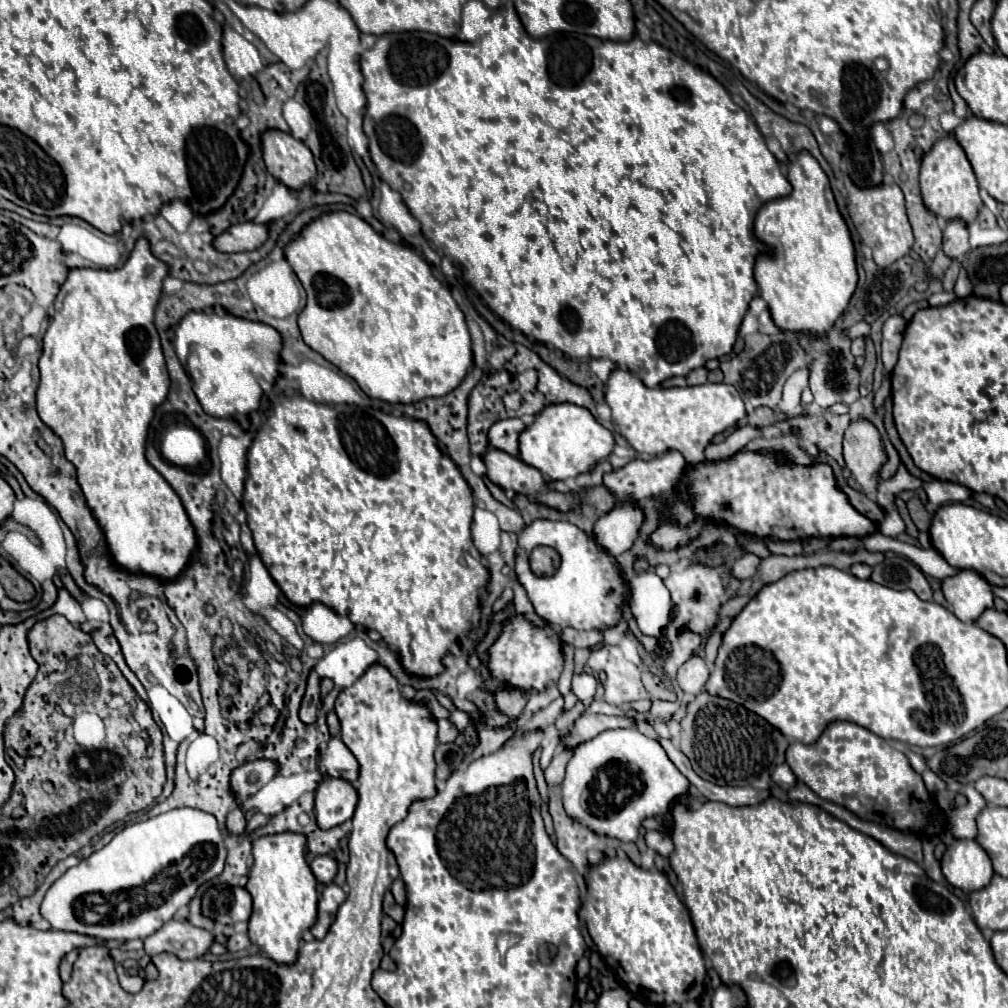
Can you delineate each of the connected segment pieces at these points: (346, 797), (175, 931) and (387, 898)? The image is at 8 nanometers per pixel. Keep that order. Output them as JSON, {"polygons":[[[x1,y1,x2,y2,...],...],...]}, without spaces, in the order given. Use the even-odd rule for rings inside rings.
{"polygons":[[[324,776,314,796,316,796,316,802,314,802,316,822,322,830,334,828,354,816,358,792,348,780]],[[170,920,162,930,144,940,144,950,148,956,172,952,180,960,192,960,206,954,212,942,214,936,208,930,196,928,186,920,184,922]],[[388,890,384,895,382,907,385,915,390,916,398,924,402,923,404,919,405,908,395,902,390,890]]]}

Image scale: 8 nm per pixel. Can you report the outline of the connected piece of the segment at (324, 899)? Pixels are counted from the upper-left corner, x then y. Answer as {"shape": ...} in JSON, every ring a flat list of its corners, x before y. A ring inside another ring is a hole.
{"shape":[[328,884,324,888,324,892,320,896,320,902,318,902,318,920,312,926,312,930,310,930,314,934,314,938,322,940,326,936,330,924,336,918,336,912,340,908,340,902,344,902,344,900,346,900,346,894,344,894,344,890,340,886]]}

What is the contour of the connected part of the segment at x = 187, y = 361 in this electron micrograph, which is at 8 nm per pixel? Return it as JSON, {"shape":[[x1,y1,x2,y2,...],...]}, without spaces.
{"shape":[[186,314,174,338,174,350,186,368,194,392,210,416,232,418,236,414,250,414,258,410,262,388,258,380,274,382,278,378,278,350,282,348,280,334,262,322,242,320,230,314]]}

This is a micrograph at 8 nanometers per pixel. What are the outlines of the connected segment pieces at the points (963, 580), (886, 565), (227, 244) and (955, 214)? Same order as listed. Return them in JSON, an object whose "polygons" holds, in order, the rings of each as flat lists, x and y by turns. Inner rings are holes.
{"polygons":[[[974,570,968,572,958,572,952,578,946,578,942,584,944,597,948,602,948,608,962,620,962,622,976,622,980,618,980,614,988,608,994,606,994,594,990,592,990,584]],[[888,556,882,564,874,566,872,580,894,590,912,590,922,600,932,600,932,588,924,572,904,556]],[[244,222,244,224,234,224,226,232,214,238,212,246,218,252,246,252,262,246,268,238,268,228,264,224,254,224,254,222]],[[952,136,938,140,934,144,934,148,924,156,922,168,920,168,920,190,922,190,924,206,934,216,942,216,948,222,962,220,962,222,966,222,966,226,970,226,982,206,980,194,978,194,978,182,972,172,972,166,968,162,964,150]]]}

